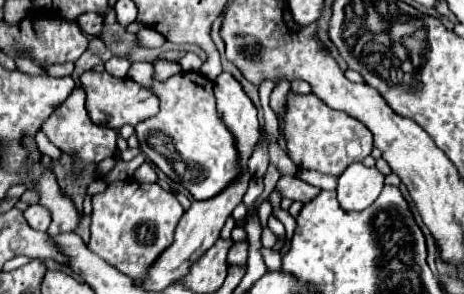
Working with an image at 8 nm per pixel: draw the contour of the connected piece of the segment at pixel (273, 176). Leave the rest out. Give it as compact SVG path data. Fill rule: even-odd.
M271 164L271 166L268 166L267 172L263 178L264 182L264 191L259 196L259 200L257 200L257 205L261 205L261 203L268 198L272 190L275 188L278 180L280 179L281 174L277 169L277 166L275 164Z

